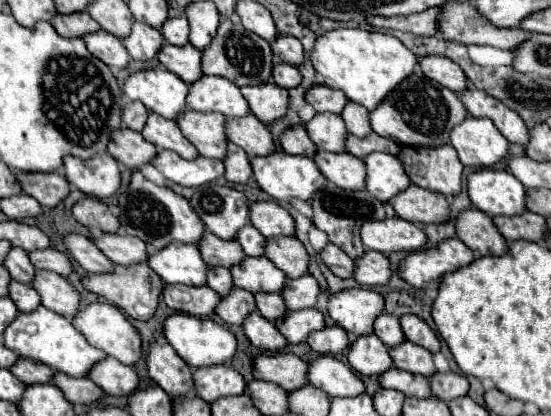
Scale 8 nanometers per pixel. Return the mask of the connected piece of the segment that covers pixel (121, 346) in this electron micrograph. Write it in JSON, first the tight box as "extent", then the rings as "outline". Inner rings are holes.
{"extent":[71,303,143,365],"outline":[[[87,303],[87,305],[83,305],[77,311],[77,315],[71,319],[71,323],[77,331],[81,331],[85,335],[85,339],[93,347],[103,349],[107,355],[119,359],[123,365],[135,365],[143,355],[141,337],[139,337],[137,329],[125,319],[125,315],[117,307],[113,307],[109,303]]]}

